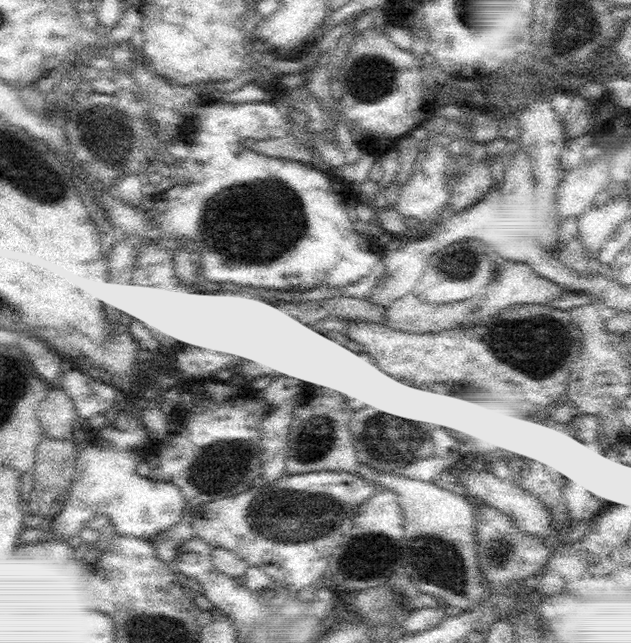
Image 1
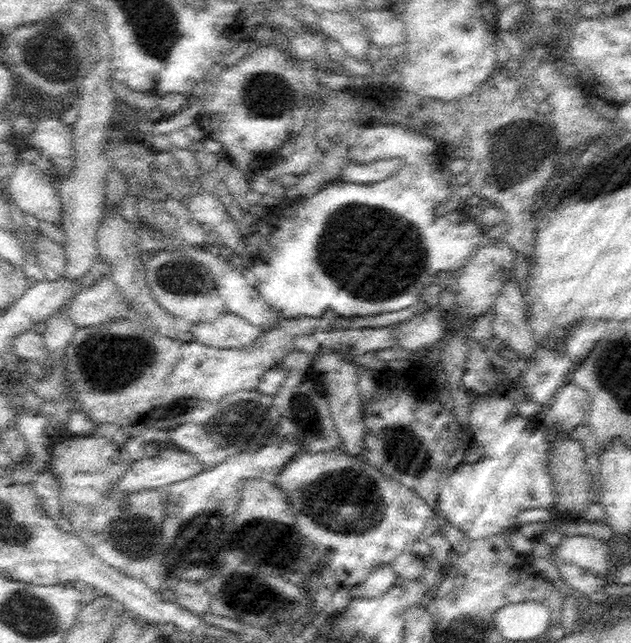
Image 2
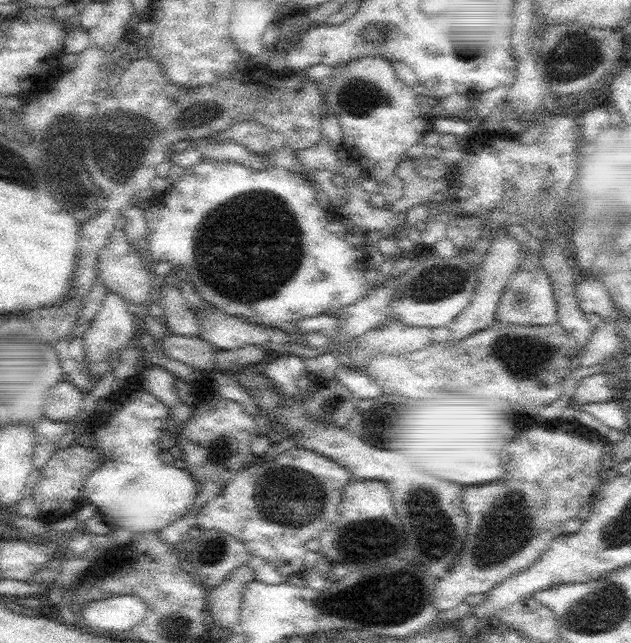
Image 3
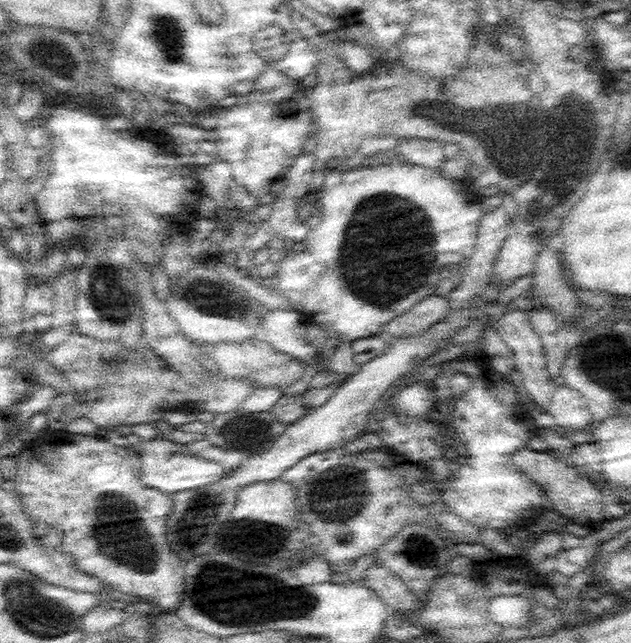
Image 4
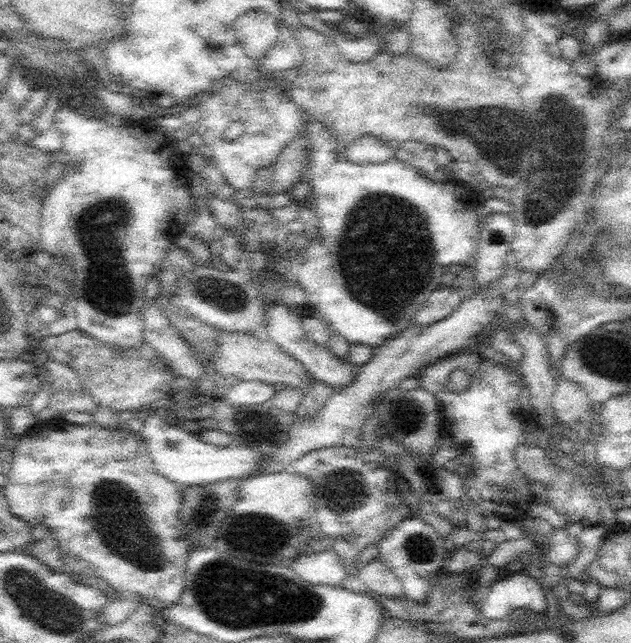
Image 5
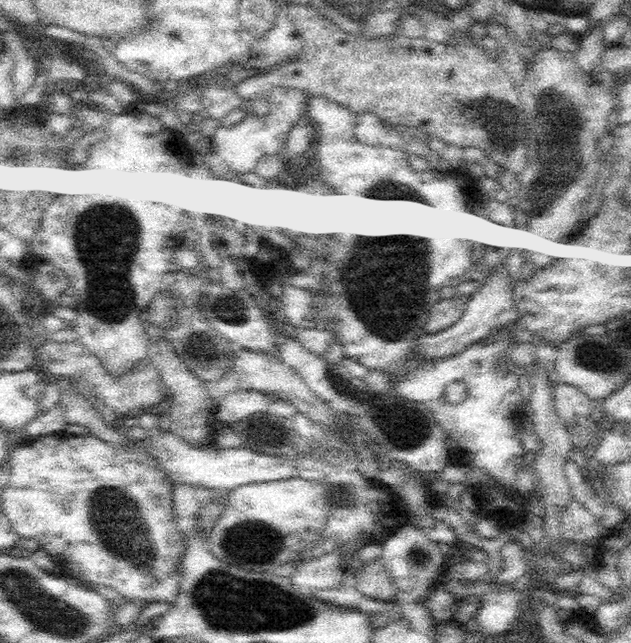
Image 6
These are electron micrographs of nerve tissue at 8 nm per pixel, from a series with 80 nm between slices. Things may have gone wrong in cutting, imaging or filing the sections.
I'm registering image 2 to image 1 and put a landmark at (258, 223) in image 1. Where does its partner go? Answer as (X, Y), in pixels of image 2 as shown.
(369, 255)

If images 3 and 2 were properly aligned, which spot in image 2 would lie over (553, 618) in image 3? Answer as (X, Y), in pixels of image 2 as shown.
(82, 620)

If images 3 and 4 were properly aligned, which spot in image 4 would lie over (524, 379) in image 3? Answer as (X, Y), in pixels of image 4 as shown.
(108, 393)

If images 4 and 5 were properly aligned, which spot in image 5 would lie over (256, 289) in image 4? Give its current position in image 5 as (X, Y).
(247, 278)

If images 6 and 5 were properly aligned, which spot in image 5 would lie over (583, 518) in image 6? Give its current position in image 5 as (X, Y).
(585, 505)

